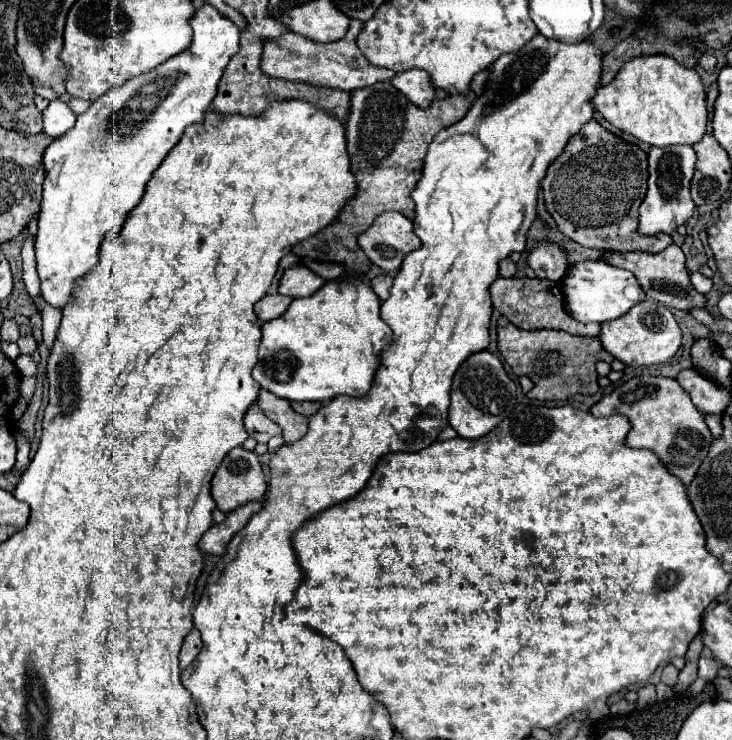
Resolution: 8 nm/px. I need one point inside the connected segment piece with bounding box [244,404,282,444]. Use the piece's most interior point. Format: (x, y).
(258, 425)

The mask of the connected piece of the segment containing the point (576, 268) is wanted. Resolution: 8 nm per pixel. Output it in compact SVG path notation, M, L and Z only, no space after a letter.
M604 260L572 264L562 280L562 290L566 298L566 308L578 322L608 322L620 318L634 304L642 302L642 288L636 276Z

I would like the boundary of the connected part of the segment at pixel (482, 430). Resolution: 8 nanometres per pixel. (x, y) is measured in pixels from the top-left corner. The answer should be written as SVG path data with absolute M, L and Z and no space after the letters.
M488 350L476 352L460 364L452 380L450 392L450 408L448 408L448 422L458 432L460 438L476 440L488 434L492 428L504 420L516 404L516 384L506 374L500 358Z

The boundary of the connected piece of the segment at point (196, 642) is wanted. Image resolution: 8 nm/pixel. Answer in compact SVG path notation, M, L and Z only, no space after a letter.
M194 628L186 638L184 638L184 644L182 644L182 650L180 650L180 668L184 670L186 666L190 666L196 656L200 654L202 650L202 638L200 638L200 632Z

